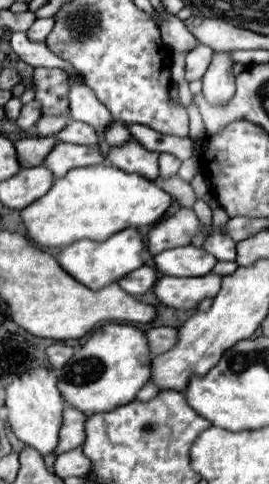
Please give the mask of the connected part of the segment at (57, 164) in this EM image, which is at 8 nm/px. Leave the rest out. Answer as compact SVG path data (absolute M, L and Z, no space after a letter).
M57 143L57 147L45 159L45 167L55 177L65 177L69 169L75 167L89 167L102 163L104 160L100 153L99 144L84 146L71 145L71 143Z

